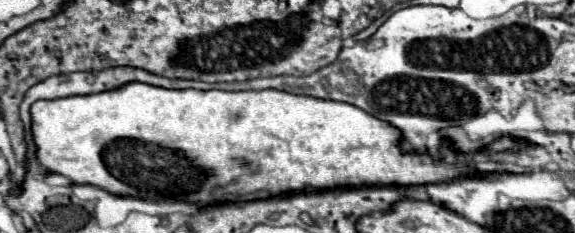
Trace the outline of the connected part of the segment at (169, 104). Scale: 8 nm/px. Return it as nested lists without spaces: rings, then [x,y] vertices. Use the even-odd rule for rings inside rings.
[[[125,84],[111,92],[91,94],[91,96],[71,96],[63,100],[37,100],[31,106],[31,130],[37,144],[37,160],[49,170],[57,172],[61,176],[67,176],[75,184],[91,184],[121,196],[135,196],[135,198],[149,198],[149,200],[165,200],[165,202],[193,202],[193,204],[211,204],[217,198],[223,196],[239,196],[247,192],[259,192],[267,190],[271,194],[283,194],[289,190],[303,188],[307,184],[317,188],[331,188],[331,186],[365,186],[365,184],[427,184],[427,182],[439,182],[439,180],[451,180],[451,176],[461,174],[477,174],[473,168],[473,158],[465,156],[461,152],[453,154],[453,162],[443,162],[433,156],[415,156],[415,154],[403,154],[399,150],[399,130],[391,128],[389,124],[383,124],[381,120],[375,120],[373,116],[367,116],[361,108],[355,108],[351,104],[343,102],[331,102],[331,100],[319,100],[311,96],[295,96],[289,92],[279,90],[263,90],[263,92],[223,92],[223,90],[165,90],[149,84]]]

